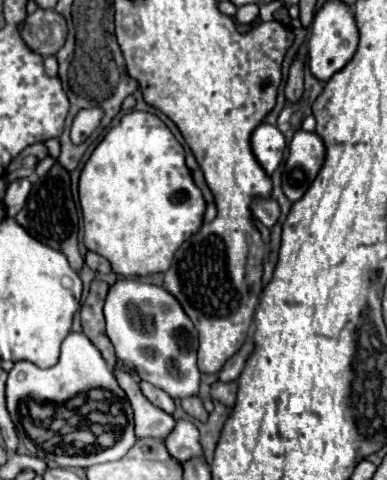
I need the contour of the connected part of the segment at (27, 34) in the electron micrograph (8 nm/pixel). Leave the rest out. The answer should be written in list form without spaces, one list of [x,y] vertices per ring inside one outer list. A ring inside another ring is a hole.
[[[36,9],[24,21],[22,39],[28,43],[28,47],[32,47],[32,51],[40,53],[42,57],[48,57],[58,53],[58,49],[64,45],[66,33],[68,25],[60,13],[50,9]]]

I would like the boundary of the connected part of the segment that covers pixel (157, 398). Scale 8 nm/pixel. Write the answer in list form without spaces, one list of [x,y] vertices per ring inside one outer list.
[[[142,381],[142,383],[140,383],[140,389],[142,389],[142,393],[146,395],[146,399],[148,399],[150,403],[154,403],[156,407],[160,407],[162,411],[166,411],[166,413],[170,413],[170,415],[174,413],[174,401],[172,401],[172,397],[170,397],[168,393],[164,393],[162,389],[150,385],[148,381]]]

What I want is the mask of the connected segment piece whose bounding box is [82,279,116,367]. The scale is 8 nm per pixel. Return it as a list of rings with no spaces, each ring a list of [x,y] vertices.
[[[98,279],[92,281],[88,299],[86,299],[84,307],[82,307],[82,333],[98,347],[104,361],[110,367],[116,367],[114,347],[112,347],[110,339],[104,333],[104,315],[102,315],[102,307],[104,307],[108,287],[110,285],[104,283],[104,281],[98,281]]]

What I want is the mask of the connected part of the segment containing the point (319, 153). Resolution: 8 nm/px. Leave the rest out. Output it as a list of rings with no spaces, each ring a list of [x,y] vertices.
[[[298,129],[294,133],[282,177],[282,189],[290,201],[298,201],[312,185],[322,169],[324,155],[326,147],[320,135],[304,129]]]

